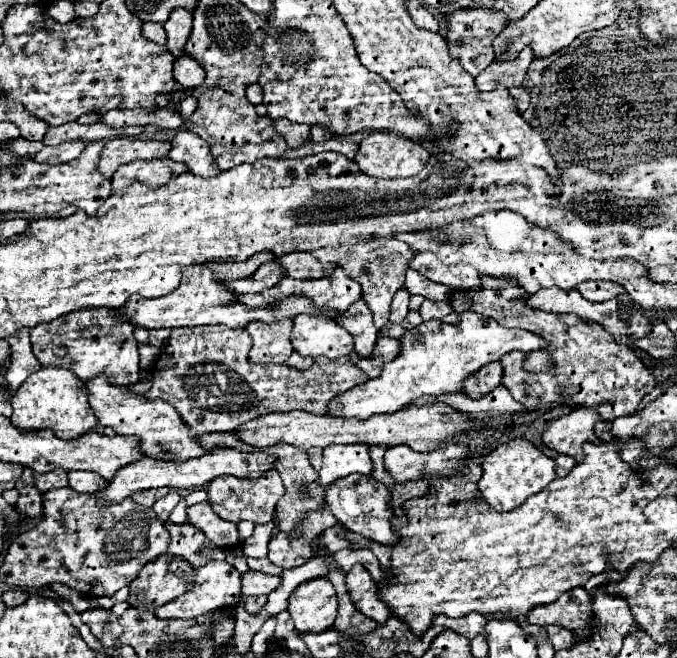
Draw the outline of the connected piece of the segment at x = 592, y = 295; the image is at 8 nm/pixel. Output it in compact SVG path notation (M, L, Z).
M582 282L582 286L576 286L576 290L590 302L606 302L620 294L622 286L614 282Z

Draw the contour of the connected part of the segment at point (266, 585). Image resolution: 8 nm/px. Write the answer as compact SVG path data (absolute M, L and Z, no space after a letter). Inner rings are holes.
M248 570L246 574L242 574L242 594L244 596L268 596L270 590L278 586L278 582L280 582L280 576L270 576L270 574Z

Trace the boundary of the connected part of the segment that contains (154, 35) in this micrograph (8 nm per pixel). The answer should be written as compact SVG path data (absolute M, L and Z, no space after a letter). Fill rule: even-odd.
M148 22L148 24L144 24L142 32L144 32L144 36L150 42L156 42L156 44L162 44L162 46L166 44L166 30L164 30L164 26L158 26L158 24Z

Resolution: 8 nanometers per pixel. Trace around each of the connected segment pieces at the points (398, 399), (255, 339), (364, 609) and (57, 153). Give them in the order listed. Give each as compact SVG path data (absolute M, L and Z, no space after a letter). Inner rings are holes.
M466 310L460 314L458 324L446 324L440 320L428 320L420 326L408 330L400 338L402 350L400 356L392 362L386 362L378 378L368 380L366 384L350 388L346 394L340 394L330 402L332 416L360 418L366 420L372 414L392 414L402 410L410 400L420 396L440 396L448 392L464 392L464 378L478 372L482 366L500 360L506 352L520 350L544 350L546 340L534 332L522 328L504 328L496 320Z
M290 318L274 322L274 324L250 322L246 330L252 338L250 362L284 364L290 358L292 354L292 344L290 344L292 320Z
M362 564L352 566L352 570L346 574L346 584L352 602L362 614L376 620L378 624L384 624L388 620L390 608L386 602L382 602L382 598L378 598L378 584Z
M74 140L74 142L60 142L58 146L44 146L42 152L34 156L36 162L70 162L82 154L82 150L88 146L86 140Z

